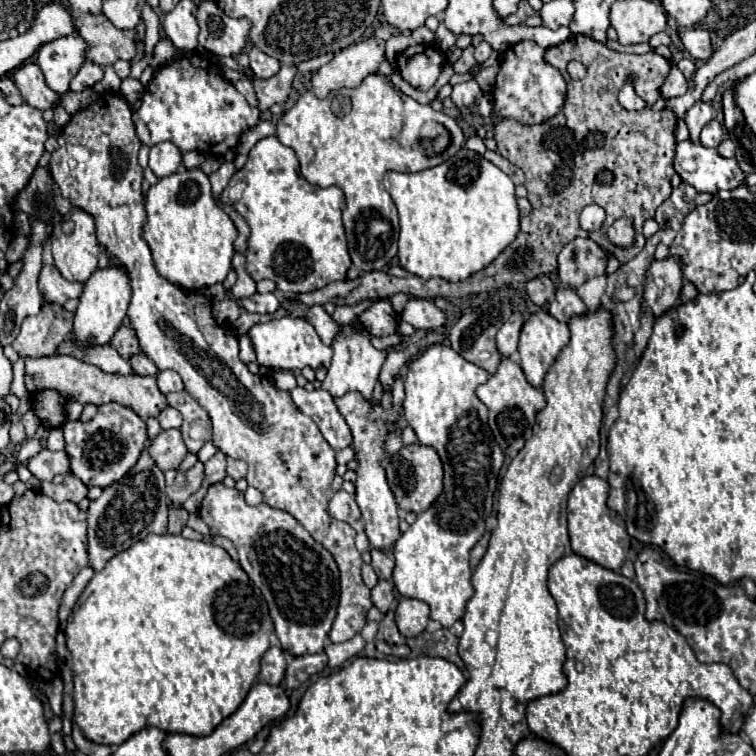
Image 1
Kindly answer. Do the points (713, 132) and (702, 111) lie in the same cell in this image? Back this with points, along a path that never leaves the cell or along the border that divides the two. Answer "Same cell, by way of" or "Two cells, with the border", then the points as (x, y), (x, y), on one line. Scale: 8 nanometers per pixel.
Two cells, with the border (700, 143), (701, 130), (705, 127), (705, 124), (708, 124), (711, 120), (715, 119)

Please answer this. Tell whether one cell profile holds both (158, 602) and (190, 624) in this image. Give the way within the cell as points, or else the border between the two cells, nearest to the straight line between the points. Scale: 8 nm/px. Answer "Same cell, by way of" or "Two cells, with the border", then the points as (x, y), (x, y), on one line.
Same cell, by way of (173, 612)

